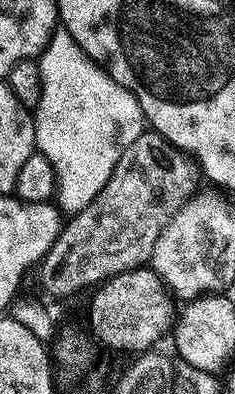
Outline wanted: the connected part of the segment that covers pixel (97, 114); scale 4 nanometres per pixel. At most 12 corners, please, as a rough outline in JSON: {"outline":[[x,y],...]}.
{"outline":[[58,26],[37,151],[84,210],[144,130],[140,102]]}

